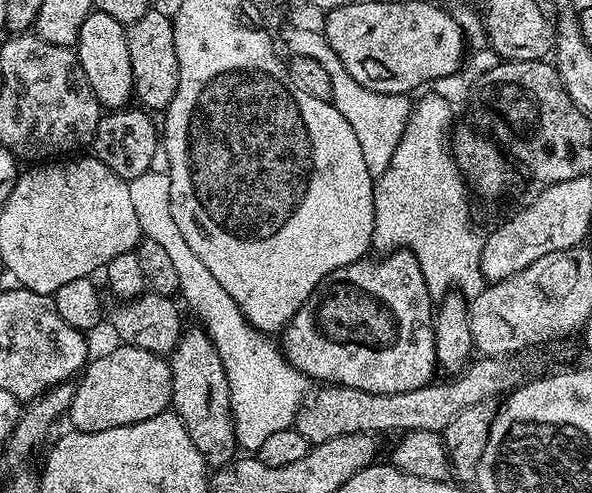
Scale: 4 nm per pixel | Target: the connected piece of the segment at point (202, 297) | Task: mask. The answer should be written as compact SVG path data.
M152 167L145 175L137 175L137 179L127 182L129 200L133 203L133 212L137 214L139 231L143 237L153 239L153 243L157 243L168 253L169 259L177 271L181 298L183 297L188 307L195 312L195 317L199 320L196 322L210 335L217 347L217 355L221 355L221 363L225 367L225 375L229 379L231 414L235 420L235 439L238 448L243 451L257 451L261 447L261 443L265 443L265 439L269 439L269 435L294 426L299 408L302 407L309 393L309 389L307 390L309 378L301 371L297 371L297 367L293 367L287 362L280 346L276 342L275 345L271 342L274 340L268 339L247 322L241 307L237 307L237 303L233 303L233 295L229 295L229 291L225 291L225 287L221 287L221 283L217 283L215 276L209 272L209 267L205 267L205 263L201 263L201 259L197 259L197 254L190 249L189 243L185 243L177 223L173 220L173 207L169 203L170 182L166 171L159 170L158 173L158 168L155 167Z

